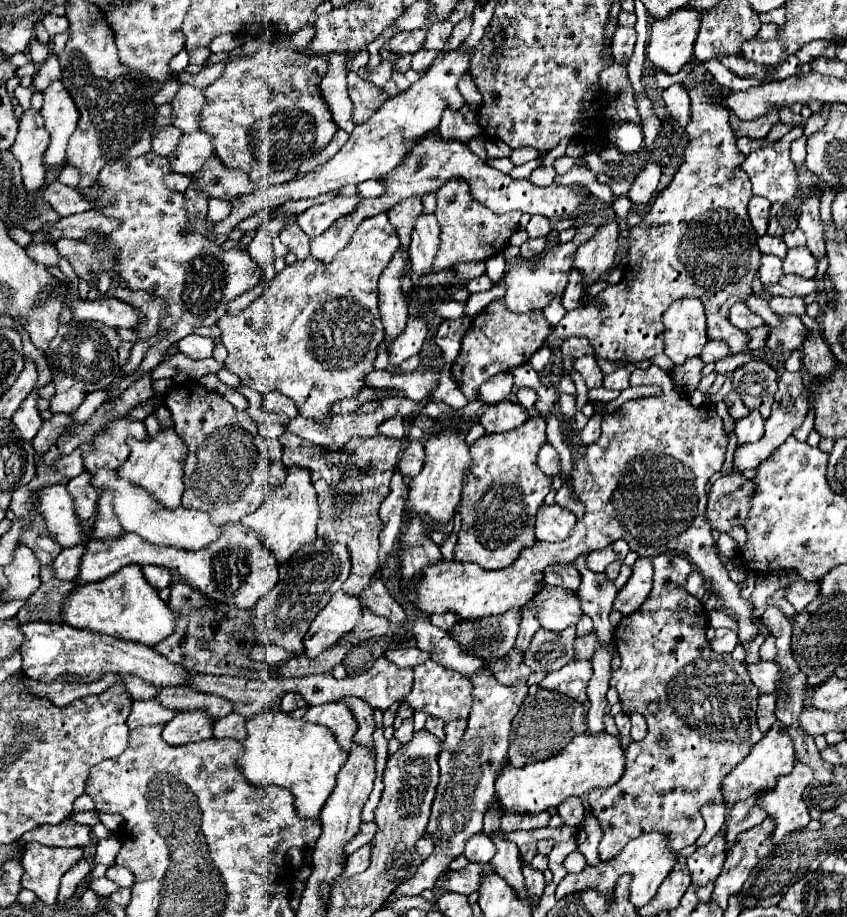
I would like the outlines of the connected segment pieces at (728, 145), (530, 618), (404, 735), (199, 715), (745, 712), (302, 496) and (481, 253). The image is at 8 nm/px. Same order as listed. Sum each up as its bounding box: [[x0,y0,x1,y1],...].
[[546,63,762,363],[514,607,540,655],[394,717,414,743],[162,711,214,745],[588,553,764,859],[242,465,318,563],[434,183,521,269]]

